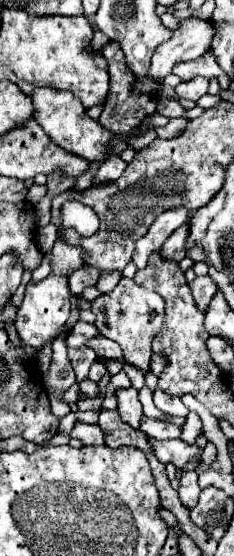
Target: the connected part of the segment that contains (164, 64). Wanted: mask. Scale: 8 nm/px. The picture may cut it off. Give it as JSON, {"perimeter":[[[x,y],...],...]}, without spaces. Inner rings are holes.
{"perimeter":[[[186,19],[178,25],[176,31],[172,31],[172,37],[156,47],[152,55],[152,79],[164,79],[172,73],[172,67],[180,61],[198,59],[202,53],[210,49],[212,37],[216,33],[216,27],[212,21],[202,19]]]}

